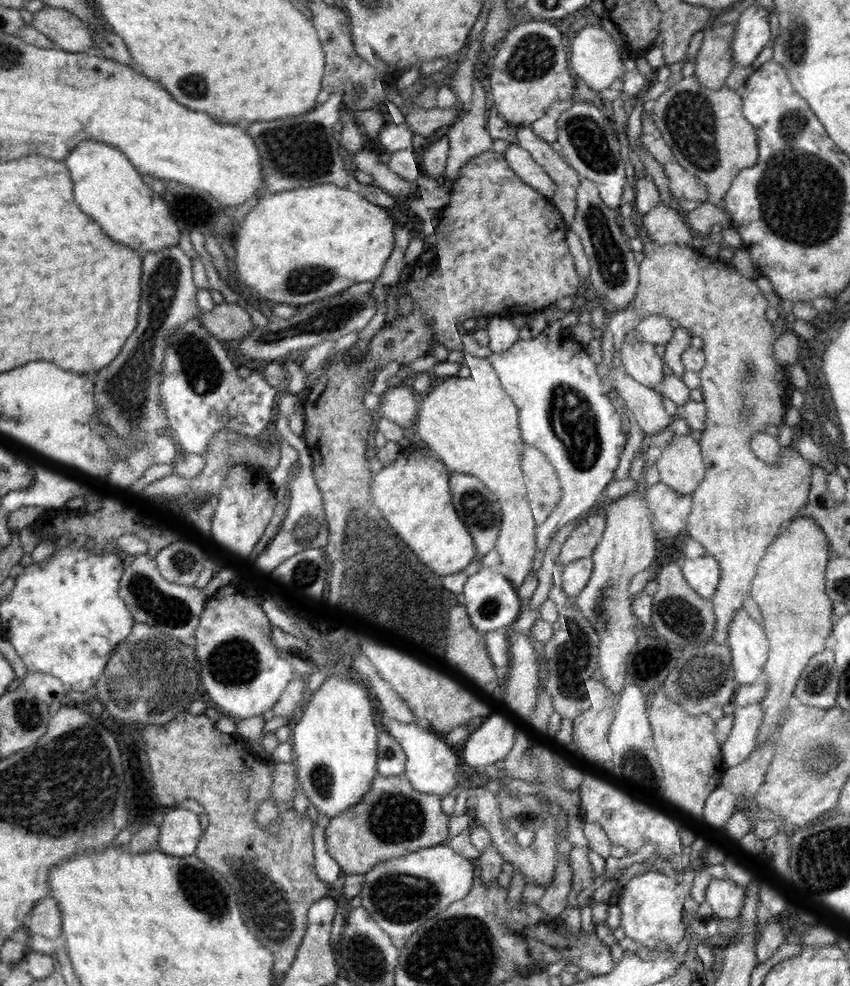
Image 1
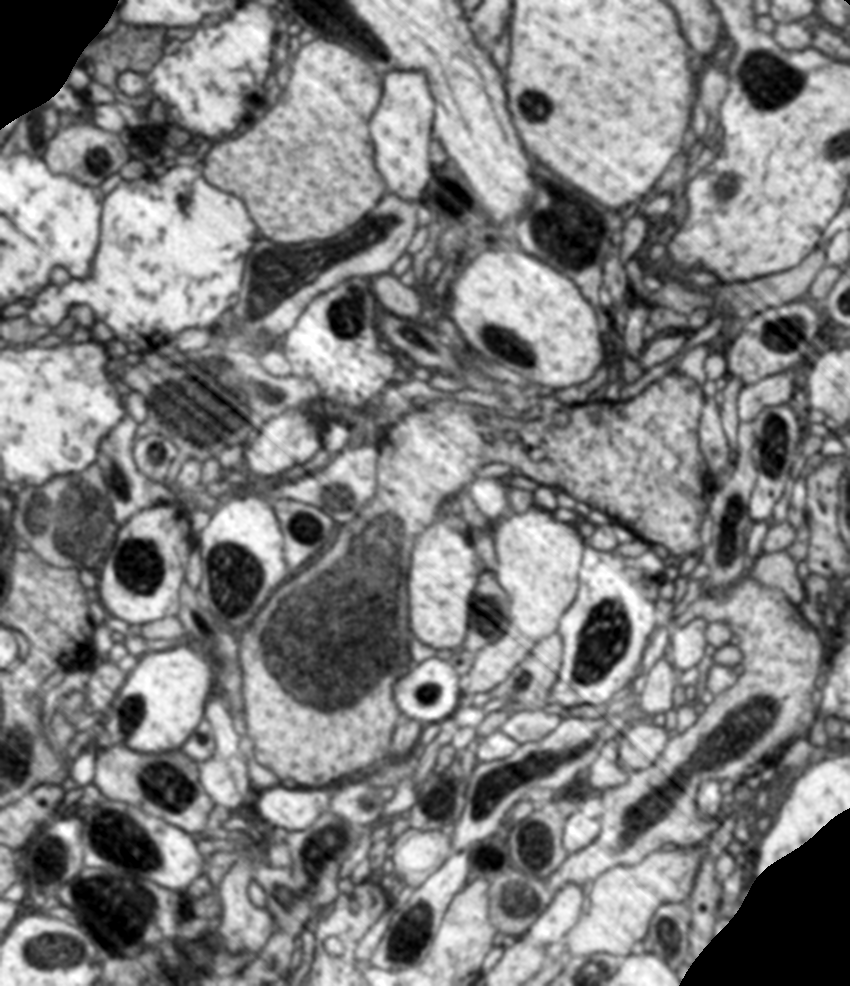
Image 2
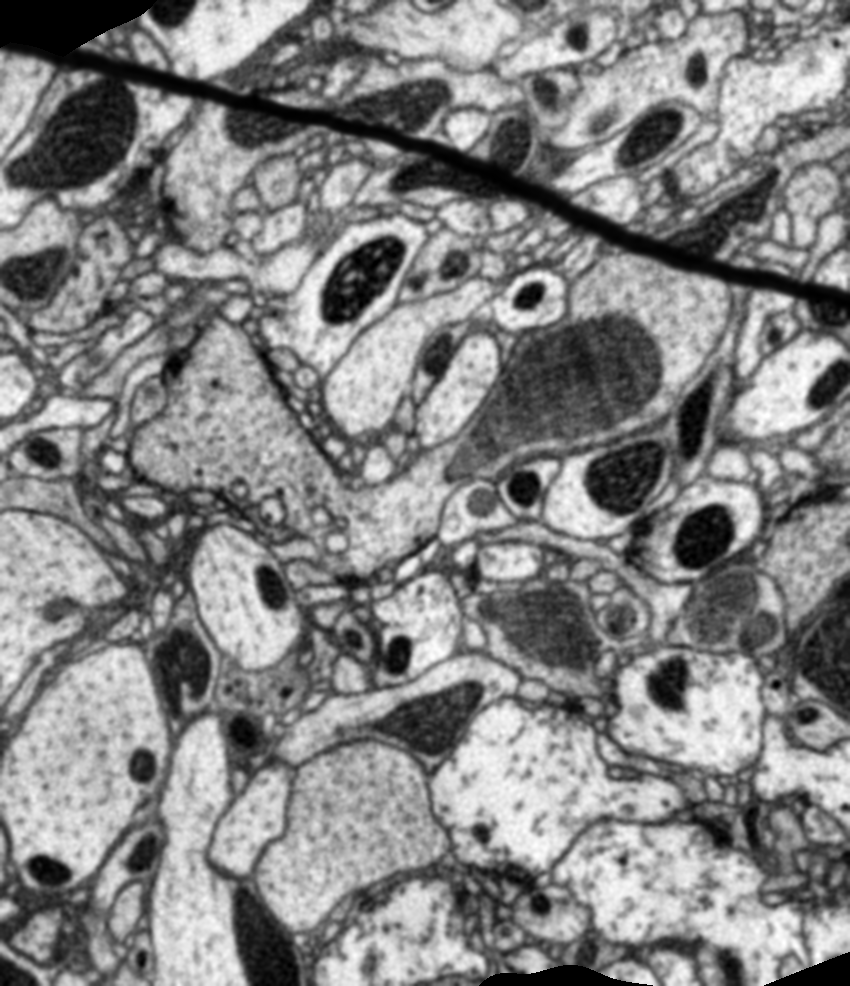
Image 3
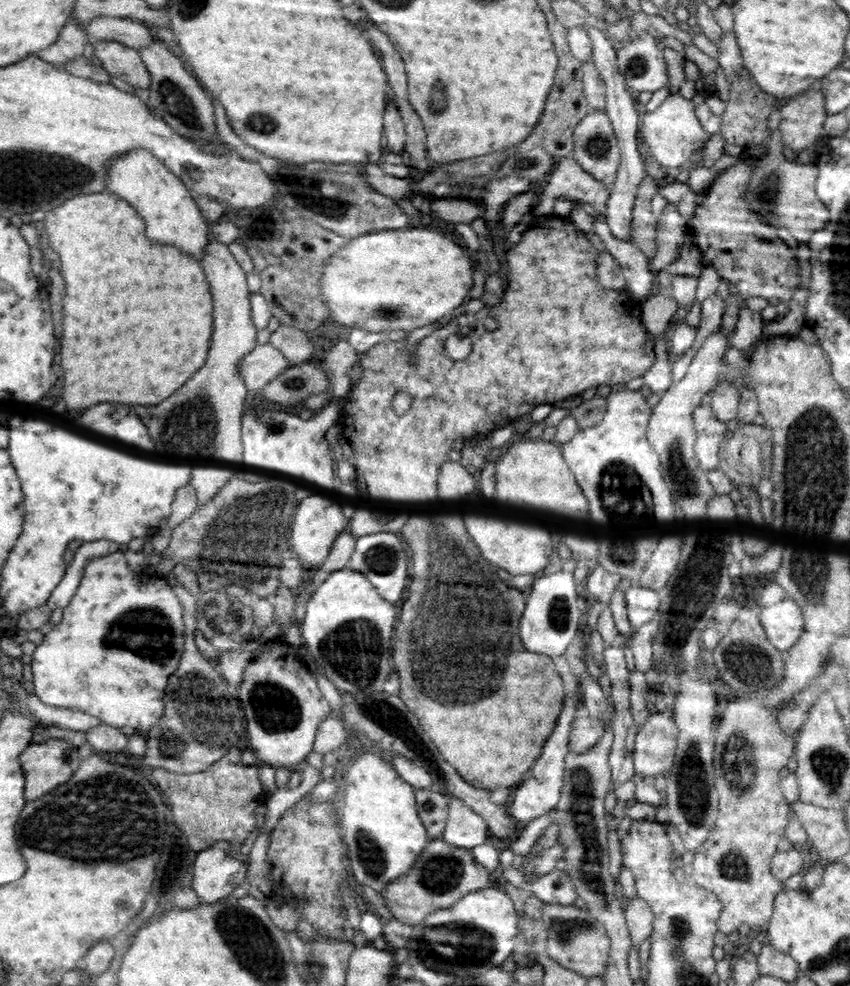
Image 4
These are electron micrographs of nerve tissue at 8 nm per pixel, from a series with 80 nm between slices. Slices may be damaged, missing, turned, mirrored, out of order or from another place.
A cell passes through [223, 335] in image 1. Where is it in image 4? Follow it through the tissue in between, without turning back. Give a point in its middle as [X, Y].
[263, 363]

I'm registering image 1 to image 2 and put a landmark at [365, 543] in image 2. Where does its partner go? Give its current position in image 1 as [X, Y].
[354, 540]

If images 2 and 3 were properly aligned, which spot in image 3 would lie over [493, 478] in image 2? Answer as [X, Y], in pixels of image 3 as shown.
[358, 483]

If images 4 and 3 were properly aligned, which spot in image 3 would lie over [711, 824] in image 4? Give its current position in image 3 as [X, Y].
[664, 111]

